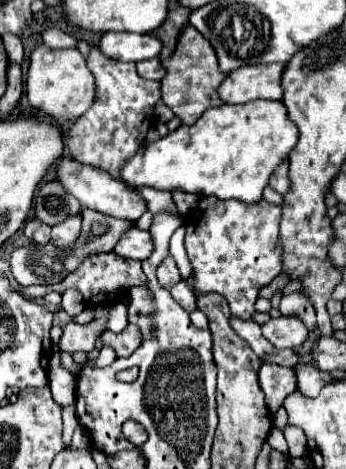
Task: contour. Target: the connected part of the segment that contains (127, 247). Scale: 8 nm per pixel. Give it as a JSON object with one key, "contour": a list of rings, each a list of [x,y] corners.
{"contour":[[[133,226],[131,230],[127,230],[121,236],[121,240],[115,246],[115,252],[123,258],[145,260],[145,258],[149,258],[149,252],[153,252],[153,238],[149,232]]]}

